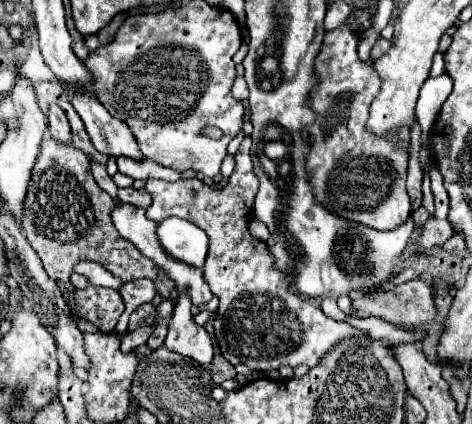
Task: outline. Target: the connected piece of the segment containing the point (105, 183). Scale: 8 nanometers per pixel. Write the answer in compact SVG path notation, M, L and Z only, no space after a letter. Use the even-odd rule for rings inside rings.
M92 162L90 164L90 168L92 168L92 174L94 174L94 180L96 180L96 184L104 190L104 192L108 192L114 200L116 200L116 192L118 192L118 186L114 184L114 180L108 176L108 172L106 172L106 168L102 166L102 164L98 164L98 162Z

